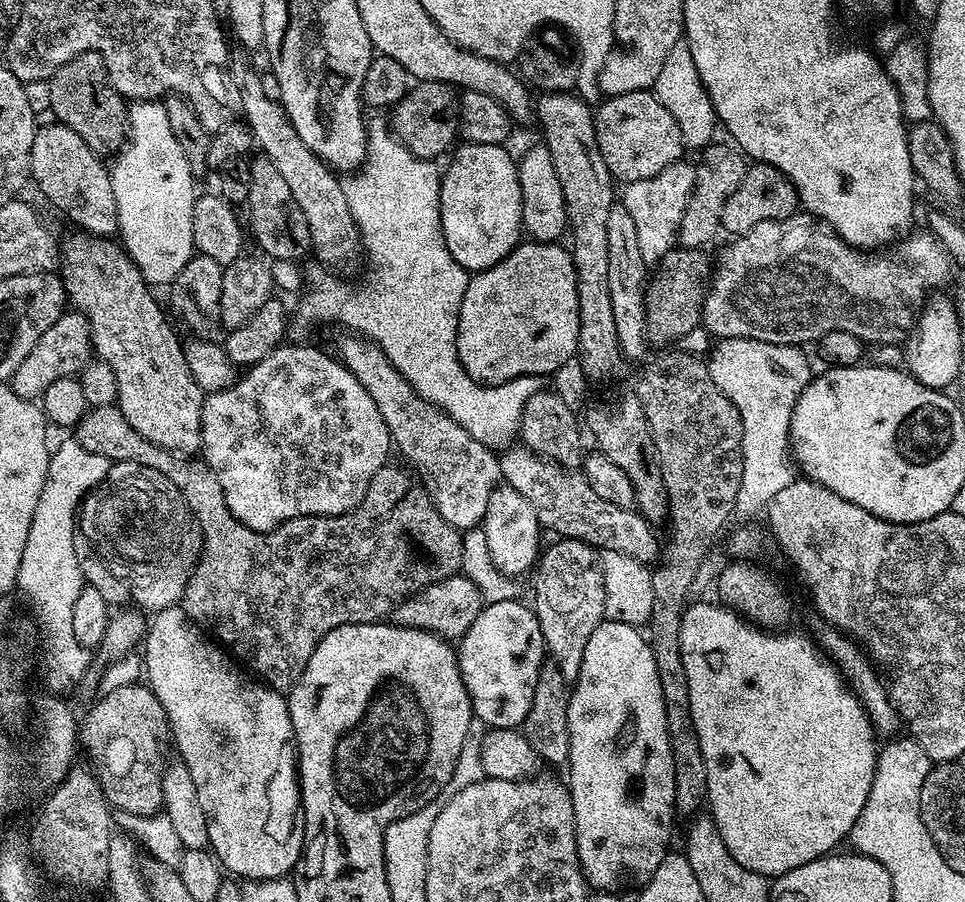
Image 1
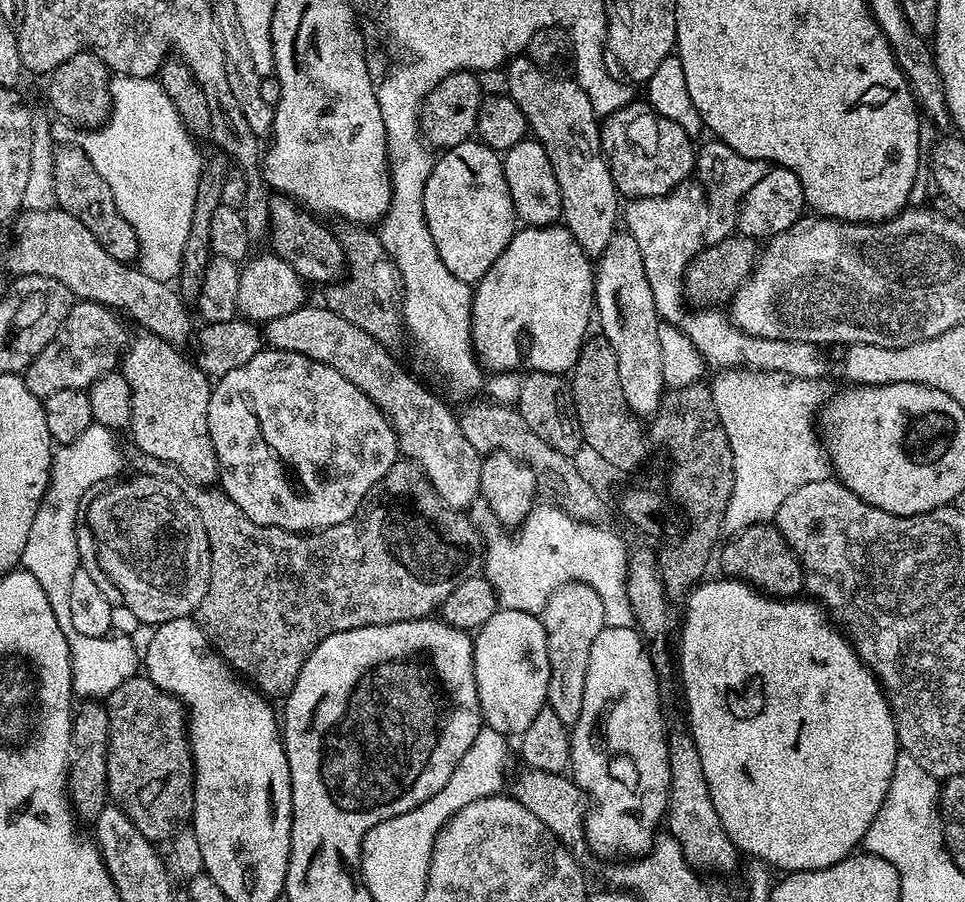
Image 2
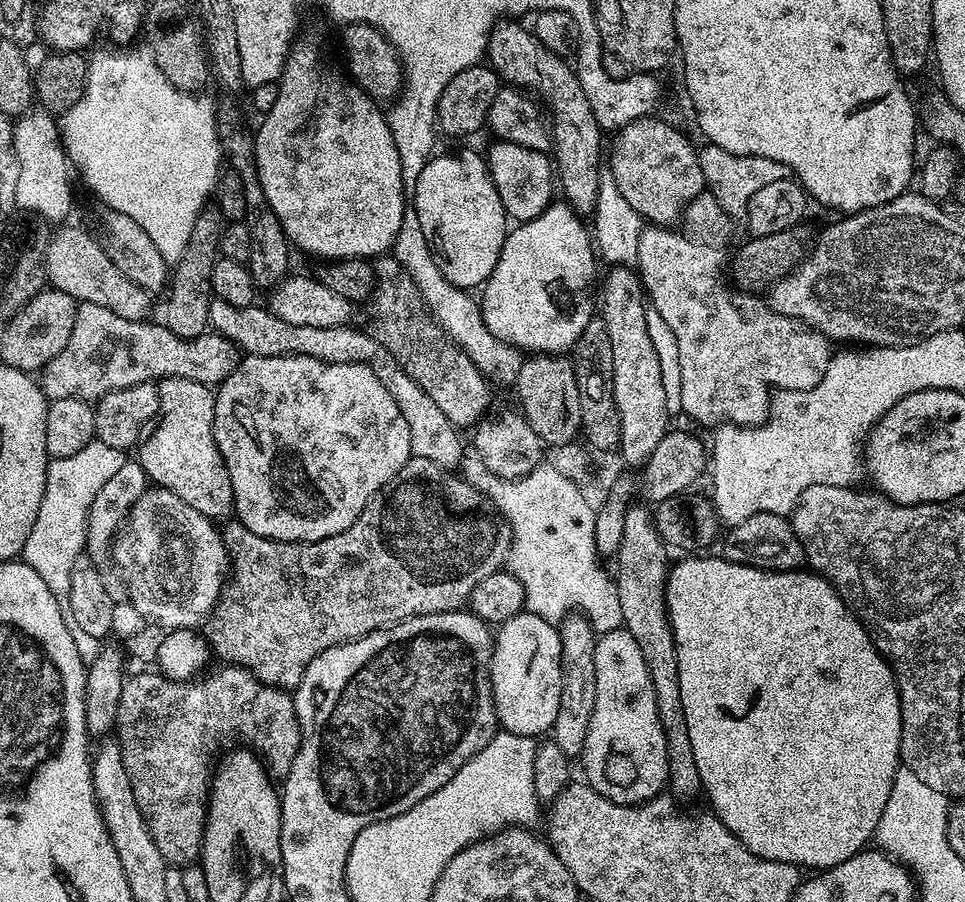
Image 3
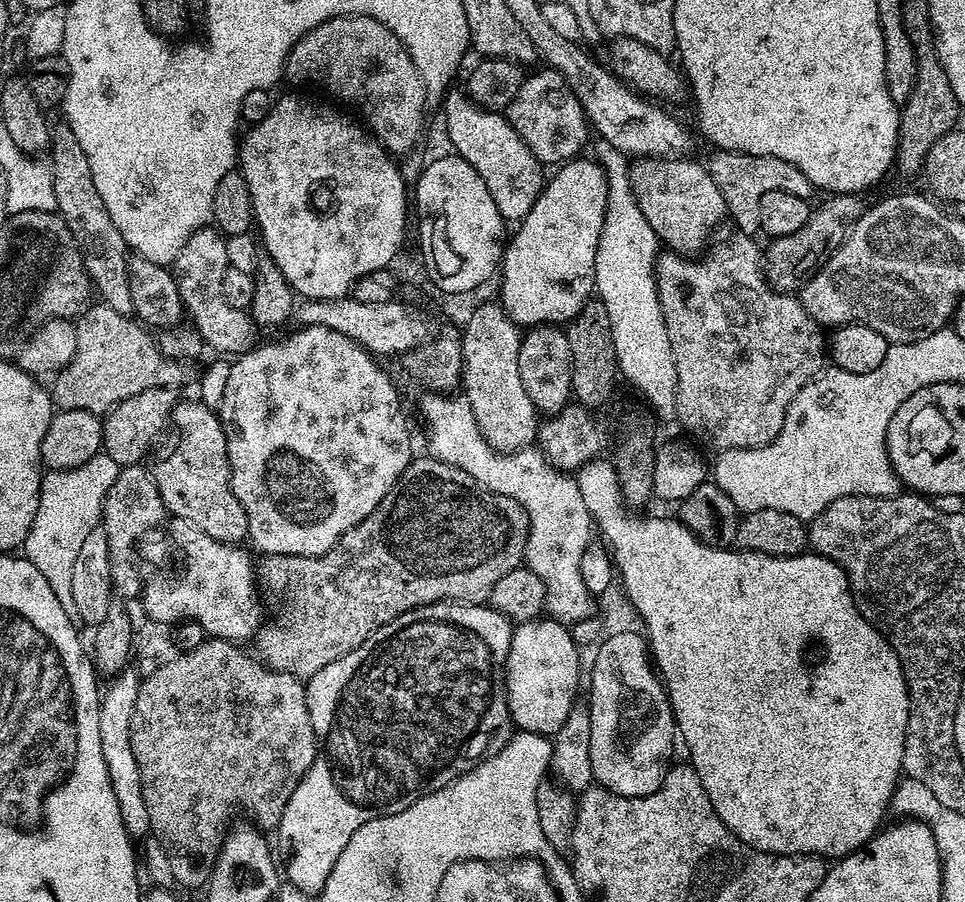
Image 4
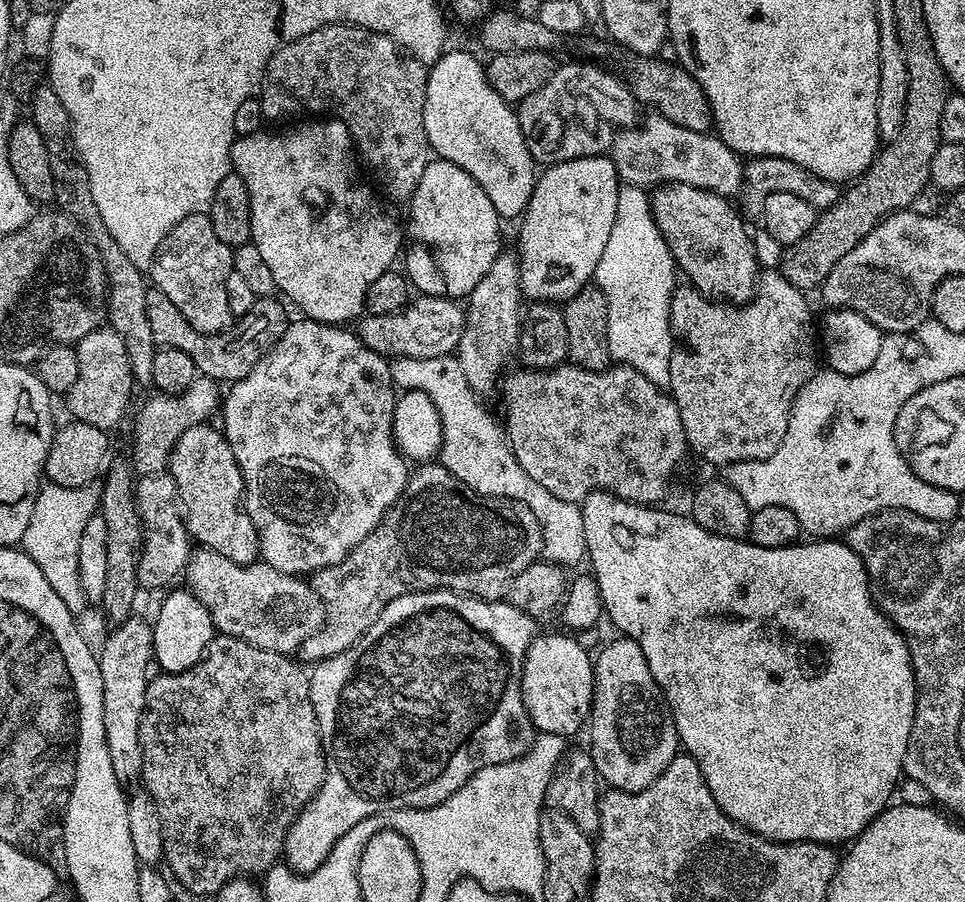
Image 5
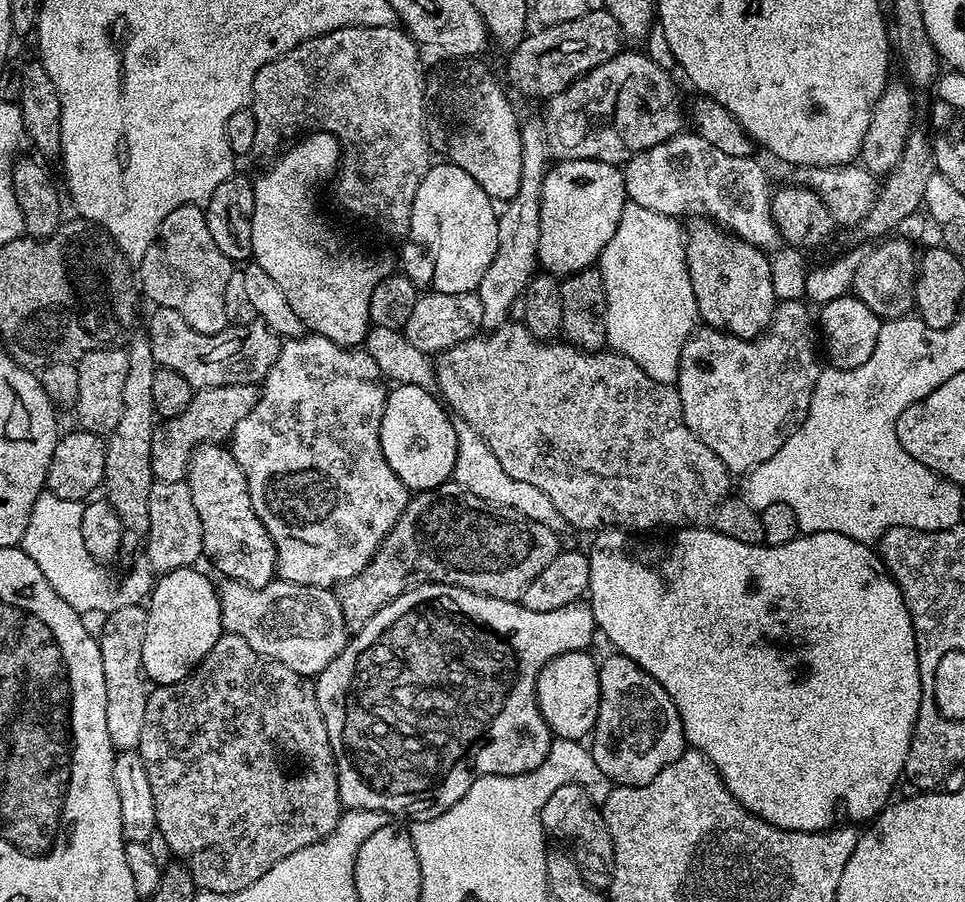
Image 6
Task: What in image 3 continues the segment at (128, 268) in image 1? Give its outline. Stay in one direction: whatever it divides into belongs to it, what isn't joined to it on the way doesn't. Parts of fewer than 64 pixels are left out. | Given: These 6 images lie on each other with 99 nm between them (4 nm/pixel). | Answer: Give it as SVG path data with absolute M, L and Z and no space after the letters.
M165 376L158 387L158 419L138 444L138 462L142 470L155 487L178 494L178 498L182 498L186 506L194 506L198 514L209 518L231 517L234 505L230 474L214 438L216 398L213 389L202 382L177 376Z

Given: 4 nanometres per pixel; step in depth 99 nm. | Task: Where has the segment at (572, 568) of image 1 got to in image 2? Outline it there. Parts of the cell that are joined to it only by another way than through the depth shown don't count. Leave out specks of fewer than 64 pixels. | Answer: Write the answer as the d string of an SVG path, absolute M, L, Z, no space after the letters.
M573 580L554 590L546 602L542 613L544 629L546 630L546 642L550 650L550 682L548 683L547 707L562 718L566 725L578 722L578 714L582 714L582 694L586 691L586 669L590 667L590 646L594 646L594 638L606 627L604 611L602 610L602 598L590 587L582 582Z

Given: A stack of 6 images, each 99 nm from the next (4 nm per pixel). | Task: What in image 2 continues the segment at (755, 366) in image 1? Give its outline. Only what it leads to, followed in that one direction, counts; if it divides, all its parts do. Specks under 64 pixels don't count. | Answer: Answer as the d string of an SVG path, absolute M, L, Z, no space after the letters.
M725 368L717 371L715 376L716 381L710 384L712 397L730 442L734 470L734 488L726 506L723 531L735 534L751 524L769 523L778 506L782 506L798 486L829 479L830 461L817 428L818 413L826 403L826 396L820 393L821 385L817 381L788 376L785 372Z

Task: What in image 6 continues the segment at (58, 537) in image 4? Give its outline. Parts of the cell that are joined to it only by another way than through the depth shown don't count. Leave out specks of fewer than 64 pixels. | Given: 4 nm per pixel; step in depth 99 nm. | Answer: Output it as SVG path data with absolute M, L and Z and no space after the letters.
M47 490L41 492L38 502L34 502L34 510L30 510L26 545L23 547L25 554L36 560L38 570L46 574L46 582L50 582L50 586L54 586L57 594L76 612L107 614L127 604L141 603L151 593L153 573L144 566L136 568L121 582L119 588L112 581L109 569L86 554L80 525L83 509L81 501L58 498Z

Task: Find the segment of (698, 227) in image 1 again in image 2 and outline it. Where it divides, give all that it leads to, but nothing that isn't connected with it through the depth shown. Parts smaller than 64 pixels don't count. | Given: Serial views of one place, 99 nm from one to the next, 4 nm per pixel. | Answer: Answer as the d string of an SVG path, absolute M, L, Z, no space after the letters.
M712 138L709 141L709 144L699 145L695 166L699 183L703 184L704 192L708 195L708 221L704 227L705 245L722 242L737 231L736 219L740 213L740 204L769 169L765 161L746 158L730 150L730 146L726 146L721 140Z

